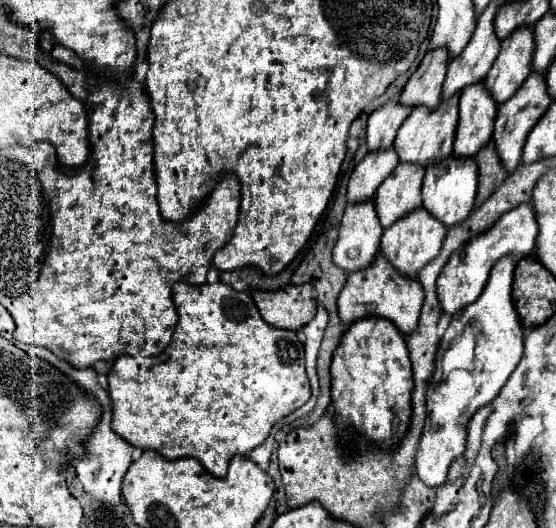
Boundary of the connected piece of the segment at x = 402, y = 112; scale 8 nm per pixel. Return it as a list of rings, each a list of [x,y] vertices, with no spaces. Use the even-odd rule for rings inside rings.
[[[397,101],[373,111],[367,121],[367,151],[375,153],[375,151],[389,149],[395,141],[397,129],[401,127],[401,123],[407,119],[411,111],[413,109],[401,109]]]

